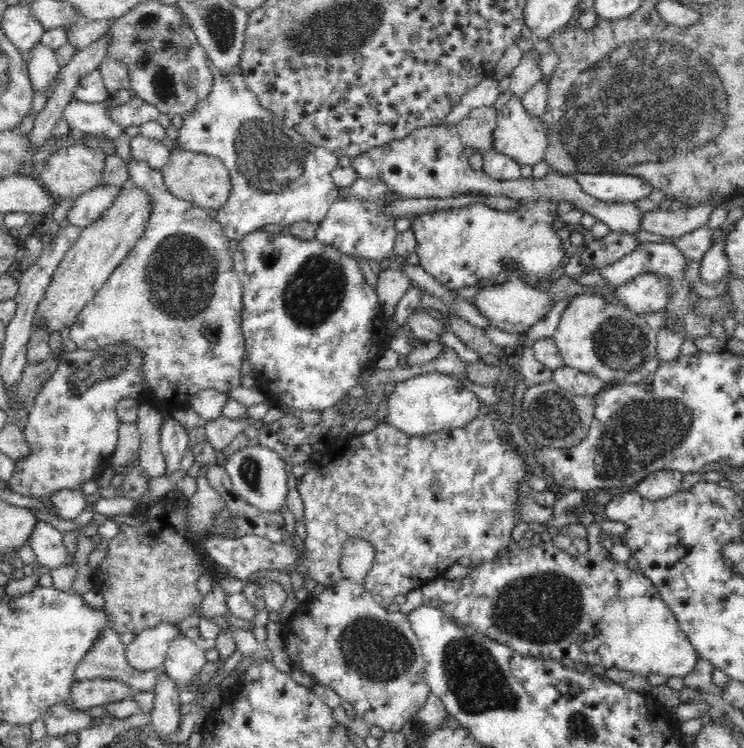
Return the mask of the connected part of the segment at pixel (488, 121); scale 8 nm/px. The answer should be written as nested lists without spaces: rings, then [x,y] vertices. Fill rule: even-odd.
[[[495,105],[481,106],[468,113],[457,125],[459,137],[466,148],[492,149],[492,135],[496,124]]]

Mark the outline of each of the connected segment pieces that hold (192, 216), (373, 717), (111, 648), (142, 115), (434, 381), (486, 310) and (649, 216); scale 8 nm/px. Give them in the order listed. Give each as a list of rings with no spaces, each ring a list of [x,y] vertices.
[[[131,160],[131,166],[128,168],[129,176],[131,176],[132,185],[142,188],[143,192],[152,200],[152,212],[147,218],[146,228],[140,239],[135,242],[135,246],[131,248],[127,256],[111,275],[104,282],[103,287],[96,293],[96,296],[86,303],[86,306],[79,312],[76,320],[74,320],[69,333],[72,342],[76,344],[78,349],[82,350],[100,350],[106,346],[118,346],[118,344],[131,344],[135,348],[136,353],[141,354],[141,363],[139,364],[139,376],[141,382],[145,384],[145,389],[139,394],[139,404],[156,406],[158,411],[165,415],[172,412],[180,411],[191,405],[192,398],[198,394],[200,390],[205,388],[214,388],[218,391],[228,392],[232,386],[240,384],[240,367],[242,366],[242,358],[244,356],[244,337],[240,332],[239,312],[243,310],[243,286],[239,281],[237,274],[234,272],[232,264],[232,253],[228,250],[229,238],[225,235],[221,224],[215,219],[208,216],[208,211],[190,203],[188,200],[180,200],[174,196],[164,184],[163,174],[160,170],[152,170],[144,161]]]
[[[353,538],[353,540],[346,541],[344,546],[344,553],[341,557],[341,566],[343,577],[336,585],[327,587],[322,593],[311,596],[304,604],[300,604],[294,614],[288,619],[288,626],[281,625],[281,634],[283,637],[283,648],[288,654],[289,664],[293,669],[299,669],[302,672],[308,672],[316,678],[316,684],[330,687],[333,691],[340,696],[341,700],[346,700],[354,707],[356,715],[370,726],[378,726],[385,732],[399,731],[403,726],[408,725],[408,721],[426,704],[431,689],[428,687],[424,672],[424,659],[423,652],[418,638],[411,629],[410,621],[407,615],[400,611],[389,613],[385,607],[380,606],[367,591],[363,585],[367,570],[372,566],[375,561],[376,550],[368,543],[368,541],[360,540],[360,538]]]
[[[100,628],[103,629],[99,632],[99,638],[91,644],[90,650],[83,656],[82,660],[77,664],[75,668],[73,679],[74,682],[82,680],[92,680],[91,678],[106,677],[111,680],[119,680],[120,682],[126,682],[130,687],[131,695],[138,692],[154,692],[164,674],[167,674],[164,667],[158,667],[148,670],[146,673],[140,672],[140,669],[130,666],[128,662],[125,650],[126,645],[120,641],[120,635],[112,628]]]
[[[132,96],[129,101],[117,107],[108,107],[108,114],[112,115],[114,122],[122,128],[125,126],[140,126],[150,120],[156,120],[159,112],[155,106],[148,104],[136,96]]]
[[[432,371],[398,382],[385,406],[384,420],[409,436],[427,436],[470,424],[476,419],[479,402],[478,396],[464,387],[464,379]]]
[[[518,271],[510,272],[509,277],[503,283],[480,288],[470,301],[479,313],[489,320],[490,326],[515,334],[519,334],[520,330],[528,330],[554,305],[550,302],[548,294],[538,289],[534,290],[534,287],[528,285]]]
[[[709,203],[675,212],[662,212],[659,209],[643,212],[642,220],[639,222],[639,231],[662,234],[669,239],[682,236],[695,228],[706,225],[715,207],[715,203]]]

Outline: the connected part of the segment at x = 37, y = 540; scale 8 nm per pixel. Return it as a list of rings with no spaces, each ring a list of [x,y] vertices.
[[[37,519],[32,536],[29,540],[39,565],[50,569],[61,567],[68,560],[66,546],[64,546],[63,532],[60,532],[52,523]]]

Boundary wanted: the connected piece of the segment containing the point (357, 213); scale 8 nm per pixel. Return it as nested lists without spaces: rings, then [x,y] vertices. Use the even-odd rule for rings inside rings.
[[[356,196],[340,197],[330,206],[324,220],[316,224],[314,238],[357,261],[371,260],[379,263],[393,252],[394,240],[398,234],[394,225],[396,218],[383,212],[387,204],[388,201],[360,201]]]

